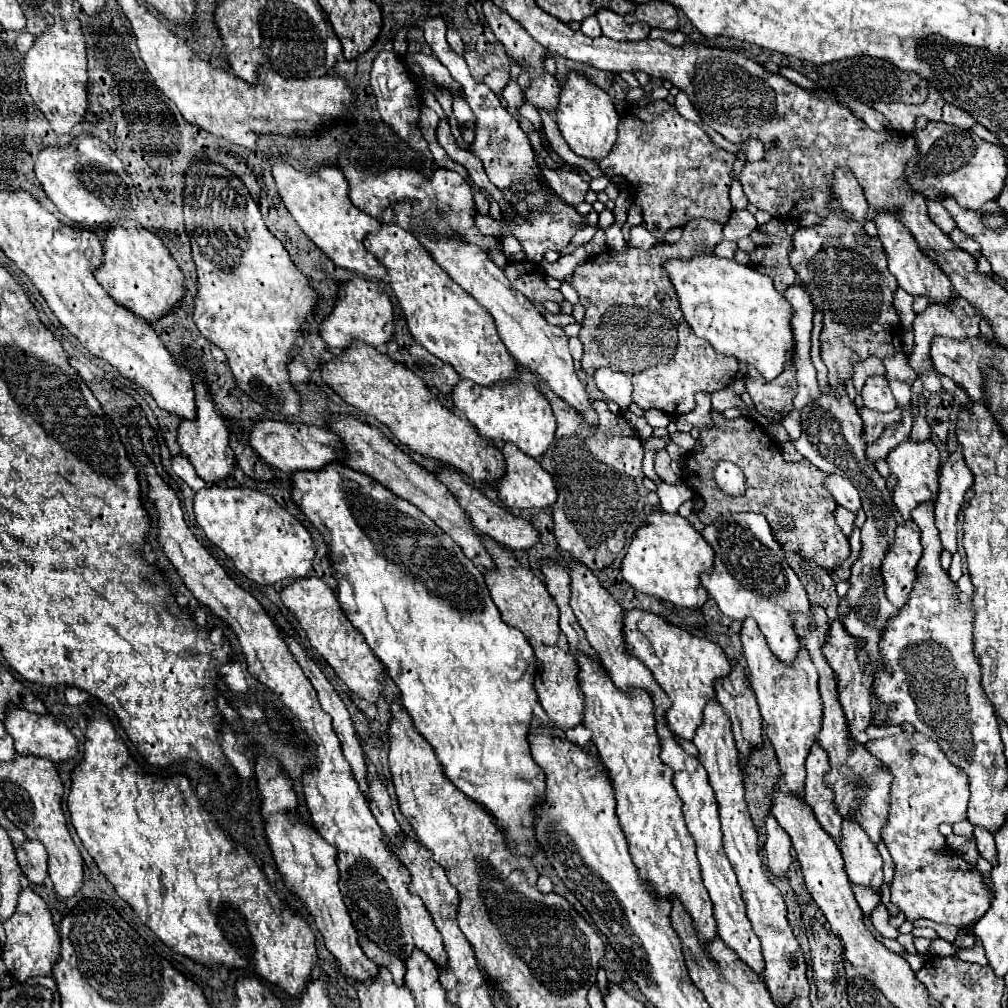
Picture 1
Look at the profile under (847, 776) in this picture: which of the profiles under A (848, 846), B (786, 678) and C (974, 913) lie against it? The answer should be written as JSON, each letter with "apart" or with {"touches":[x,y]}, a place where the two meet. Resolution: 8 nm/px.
{"A":{"touches":[863,827]},"B":{"touches":[817,687]},"C":{"touches":[889,786]}}

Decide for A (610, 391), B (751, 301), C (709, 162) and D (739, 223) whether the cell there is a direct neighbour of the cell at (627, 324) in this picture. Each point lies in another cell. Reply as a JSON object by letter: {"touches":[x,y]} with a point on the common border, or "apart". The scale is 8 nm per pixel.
{"A":{"touches":[622,372]},"B":{"touches":[680,307]},"C":{"touches":[704,218]},"D":{"touches":[722,231]}}

